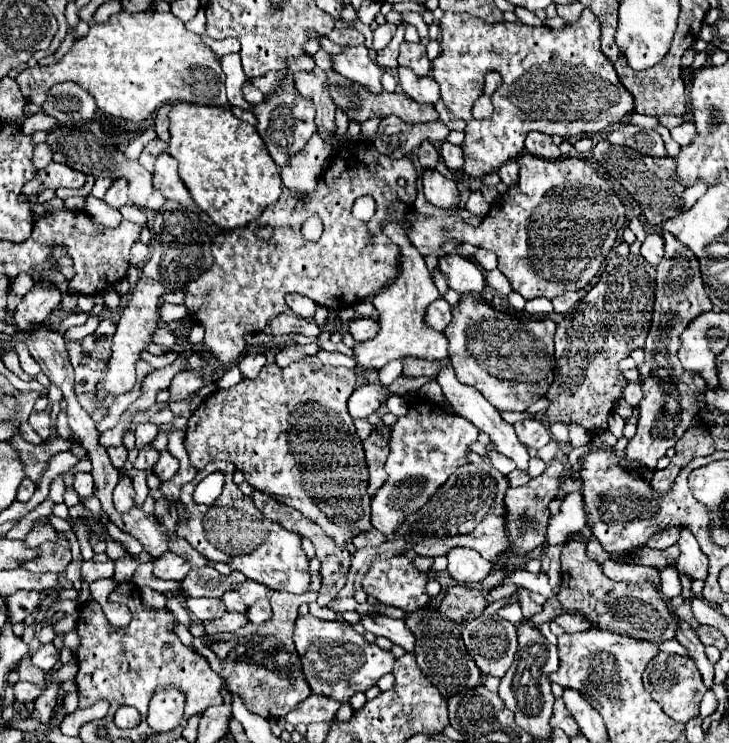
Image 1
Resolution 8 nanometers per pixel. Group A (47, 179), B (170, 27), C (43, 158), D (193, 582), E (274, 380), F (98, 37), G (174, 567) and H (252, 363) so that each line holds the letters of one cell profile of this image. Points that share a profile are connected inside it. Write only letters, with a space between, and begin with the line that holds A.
A
B F
C
D
E
G
H

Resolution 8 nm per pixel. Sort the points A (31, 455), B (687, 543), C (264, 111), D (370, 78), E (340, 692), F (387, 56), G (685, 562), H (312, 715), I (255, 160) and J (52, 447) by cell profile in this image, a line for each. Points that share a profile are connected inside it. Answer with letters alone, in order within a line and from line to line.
A J
B G
C
D
E
F
H
I

